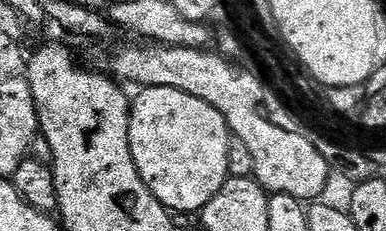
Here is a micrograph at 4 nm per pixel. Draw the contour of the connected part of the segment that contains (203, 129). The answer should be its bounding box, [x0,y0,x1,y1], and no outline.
[130,87,232,213]

